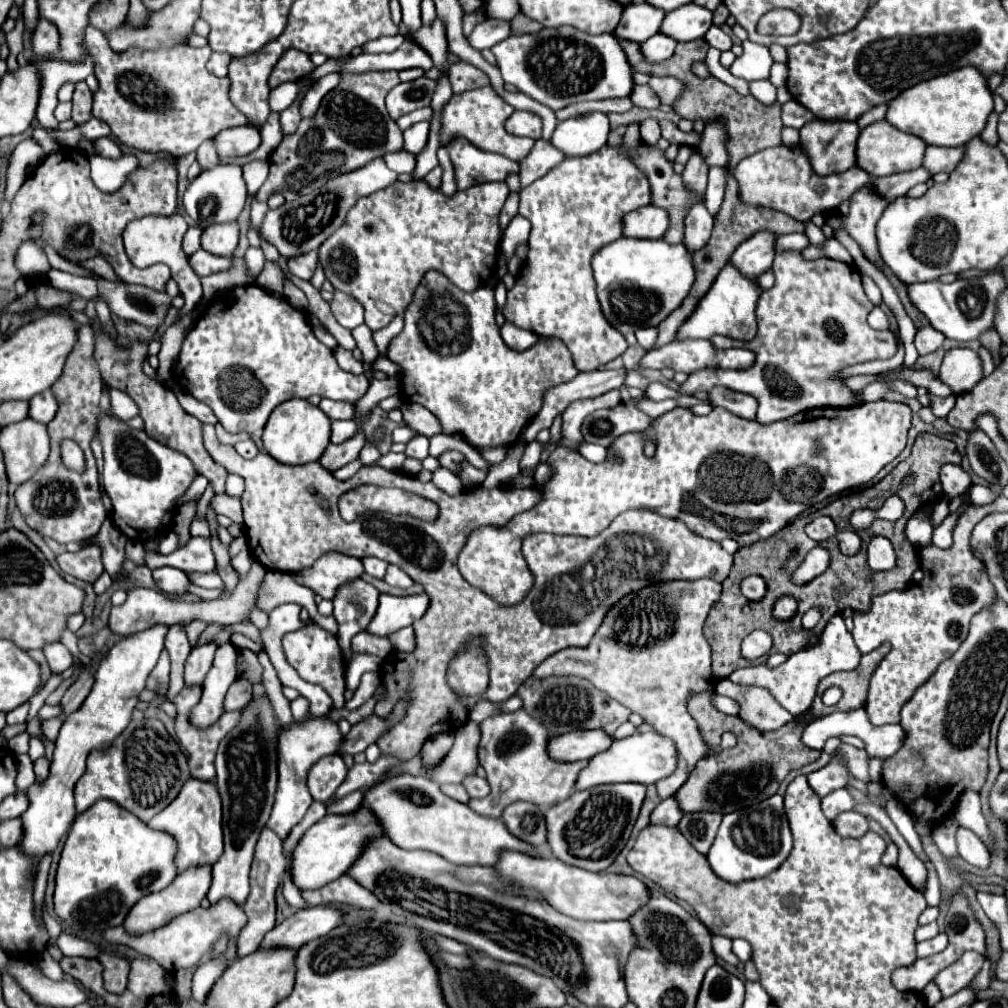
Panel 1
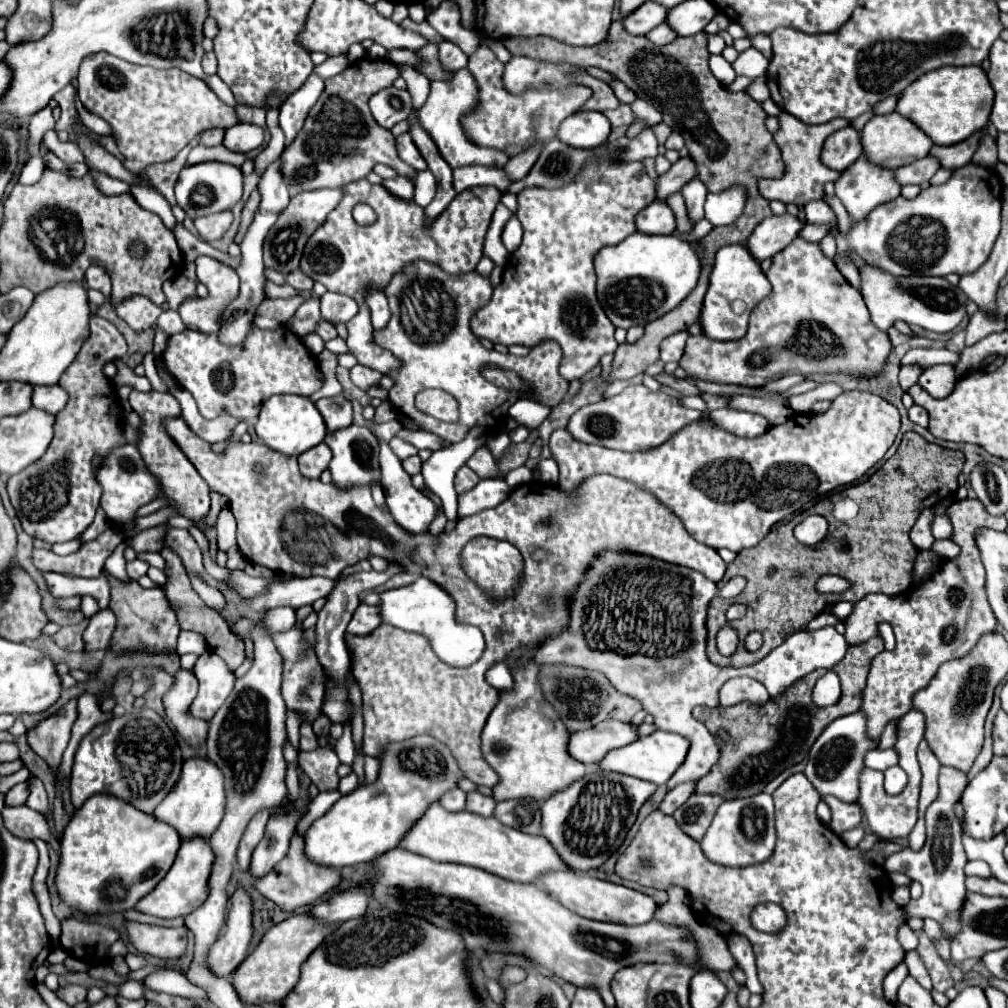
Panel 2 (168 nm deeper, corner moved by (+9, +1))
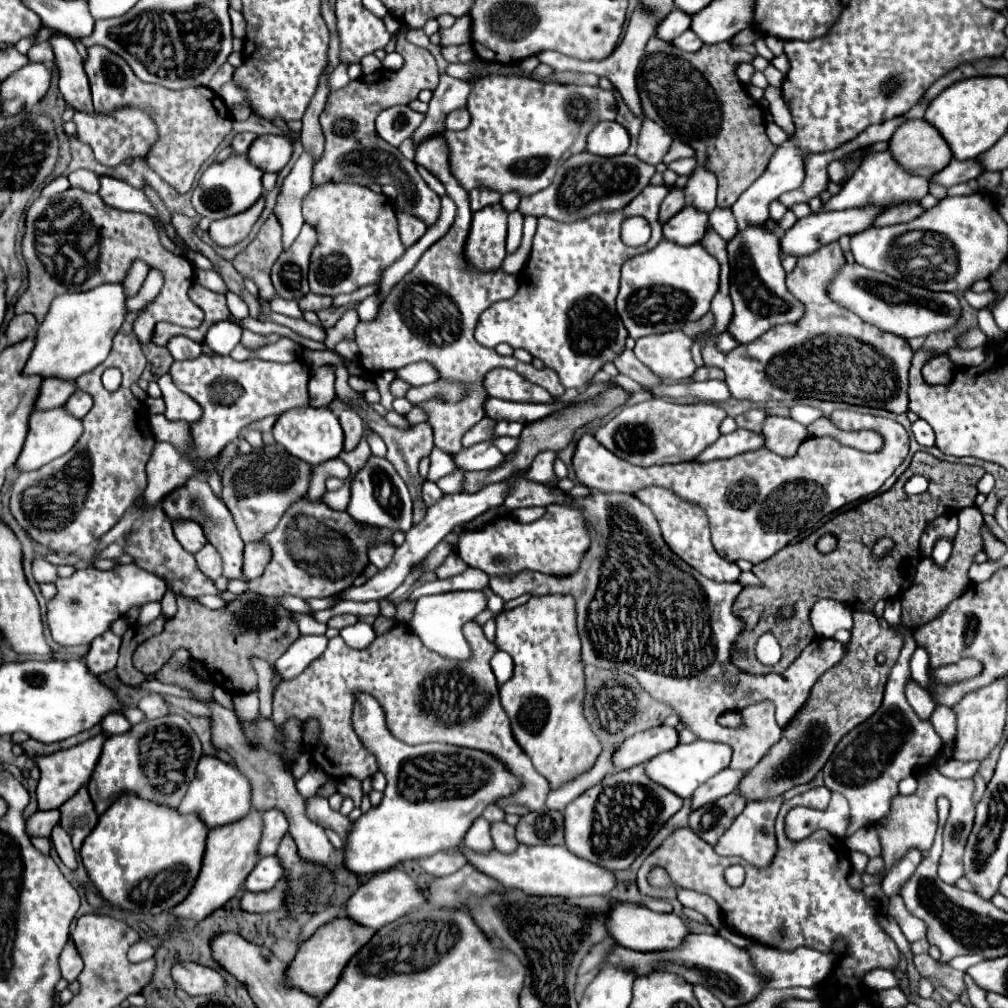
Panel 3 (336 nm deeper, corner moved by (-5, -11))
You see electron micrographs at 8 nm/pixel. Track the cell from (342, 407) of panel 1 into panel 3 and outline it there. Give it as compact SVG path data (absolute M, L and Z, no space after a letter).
M351 408L343 410L339 414L339 420L341 420L341 426L345 430L345 450L349 452L349 450L353 450L359 444L359 440L363 436L363 420Z

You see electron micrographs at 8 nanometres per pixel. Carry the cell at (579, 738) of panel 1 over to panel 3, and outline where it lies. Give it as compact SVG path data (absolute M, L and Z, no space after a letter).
M655 726L647 732L639 732L623 742L615 750L615 768L631 768L641 762L649 762L659 752L667 752L679 744L679 732L671 726Z

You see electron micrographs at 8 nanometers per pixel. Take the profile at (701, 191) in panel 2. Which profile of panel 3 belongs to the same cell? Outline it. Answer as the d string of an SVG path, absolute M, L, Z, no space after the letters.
M695 166L695 170L689 174L689 180L683 188L685 202L693 208L699 208L703 212L711 212L715 208L715 194L717 194L717 178L711 170L703 166Z

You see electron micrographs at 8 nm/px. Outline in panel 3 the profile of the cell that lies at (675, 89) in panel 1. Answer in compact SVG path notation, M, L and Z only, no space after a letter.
M643 120L639 146L637 146L637 158L655 166L663 160L669 146L671 146L671 136L667 136L663 128L655 124L653 120Z

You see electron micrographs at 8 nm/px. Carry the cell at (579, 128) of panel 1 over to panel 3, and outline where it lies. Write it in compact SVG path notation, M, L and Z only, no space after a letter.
M599 122L587 138L587 152L597 156L619 156L629 148L629 132L617 122Z

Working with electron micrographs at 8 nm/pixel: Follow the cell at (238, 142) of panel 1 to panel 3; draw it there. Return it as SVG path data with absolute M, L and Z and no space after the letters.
M259 136L249 148L249 160L263 172L281 172L293 154L293 142L285 136Z

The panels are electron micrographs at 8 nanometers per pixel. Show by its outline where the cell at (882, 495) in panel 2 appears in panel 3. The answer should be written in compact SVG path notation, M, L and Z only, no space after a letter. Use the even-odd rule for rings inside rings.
M919 450L913 456L911 466L899 476L899 480L891 490L875 498L869 498L847 512L837 514L833 520L829 520L829 528L825 528L823 532L813 532L805 540L789 544L773 558L755 564L753 574L759 578L759 582L755 586L745 586L735 602L735 614L747 622L747 628L743 630L743 636L739 636L733 648L731 663L737 664L743 672L751 674L783 672L815 638L809 612L817 600L831 598L855 610L873 610L877 600L899 596L905 590L907 574L911 572L911 568L915 576L915 566L919 562L917 546L925 526L937 516L943 516L949 510L949 506L957 506L957 510L973 506L975 496L979 494L977 482L981 480L983 474L985 470L979 466L943 462L931 456L929 452ZM915 474L921 474L929 480L929 492L917 496L905 494L903 486ZM827 532L837 538L837 548L829 554L821 554L815 546L817 540ZM883 536L889 536L895 542L895 548L889 556L875 560L871 556L871 548L875 540ZM781 604L791 604L795 608L793 620L789 622L775 620L775 614ZM767 630L773 630L783 650L783 656L775 666L763 666L755 656L755 644L759 636L765 634Z

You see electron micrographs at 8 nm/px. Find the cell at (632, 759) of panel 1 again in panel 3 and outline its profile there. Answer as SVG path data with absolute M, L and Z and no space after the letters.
M697 740L693 744L679 744L677 748L655 756L653 760L649 760L645 764L645 768L647 768L647 776L651 776L651 780L655 780L657 784L663 784L665 788L669 788L671 792L675 792L681 798L691 798L693 792L701 784L705 784L711 776L715 776L717 772L721 772L729 766L731 754L733 754L733 750L729 744Z

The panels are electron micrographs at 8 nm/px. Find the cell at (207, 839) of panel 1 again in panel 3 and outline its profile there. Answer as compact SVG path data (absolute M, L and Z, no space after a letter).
M201 756L197 764L195 780L189 784L189 790L177 810L183 814L197 812L209 828L241 820L251 810L251 782L245 774L241 774L235 766L223 762L221 758Z

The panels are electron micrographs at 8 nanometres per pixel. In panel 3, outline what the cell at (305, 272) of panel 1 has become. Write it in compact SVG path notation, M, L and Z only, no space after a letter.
M307 294L307 296L303 296L303 300L299 300L299 308L301 308L301 312L305 312L305 310L313 310L313 312L319 312L319 310L323 310L323 308L329 308L333 304L333 298L329 298L329 296L319 296L319 294Z

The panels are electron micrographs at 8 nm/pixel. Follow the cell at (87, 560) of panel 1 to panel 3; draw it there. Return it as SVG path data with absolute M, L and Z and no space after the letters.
M35 558L33 560L33 578L41 584L41 582L55 582L57 580L57 566L49 564L43 558Z

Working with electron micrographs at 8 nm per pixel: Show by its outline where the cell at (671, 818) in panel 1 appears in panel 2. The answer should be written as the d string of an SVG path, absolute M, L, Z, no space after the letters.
M687 782L687 784L675 786L673 790L667 792L665 800L659 804L657 810L661 810L663 814L673 814L693 794L693 788L695 788L695 782Z

